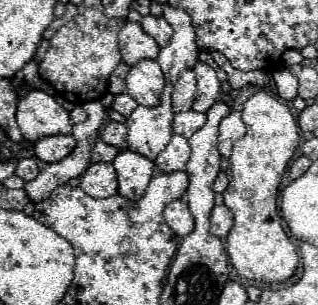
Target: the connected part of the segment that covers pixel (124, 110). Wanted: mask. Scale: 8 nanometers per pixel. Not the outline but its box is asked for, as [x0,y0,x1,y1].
[112,93,138,117]

